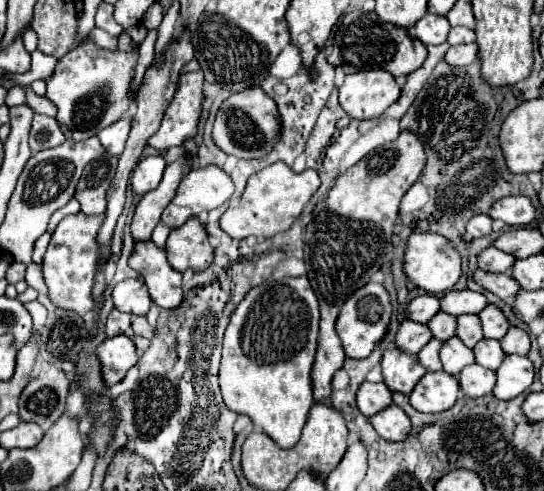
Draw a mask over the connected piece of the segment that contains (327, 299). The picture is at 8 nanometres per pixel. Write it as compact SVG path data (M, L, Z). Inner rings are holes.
M402 131L400 137L376 151L364 155L356 165L338 175L334 187L328 193L326 209L334 215L314 215L304 235L304 263L306 275L320 301L320 335L318 351L312 369L314 399L322 401L330 395L330 381L342 367L346 355L336 335L336 317L342 305L350 299L358 287L366 285L386 261L384 249L388 249L394 235L396 221L400 217L400 201L404 193L414 185L426 163L422 143L414 133Z

